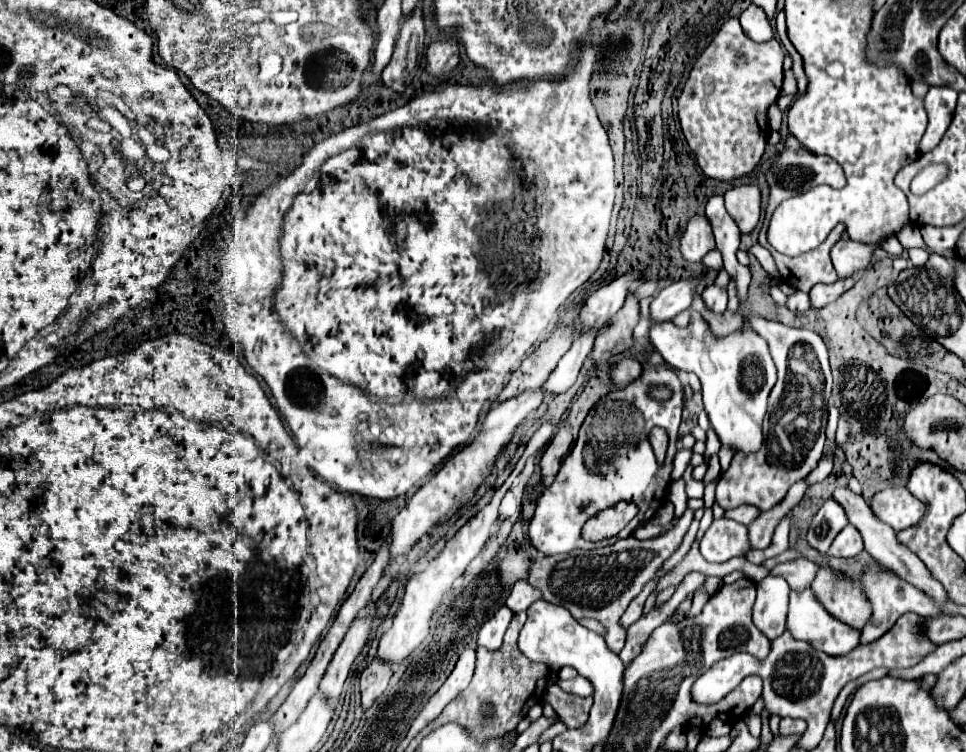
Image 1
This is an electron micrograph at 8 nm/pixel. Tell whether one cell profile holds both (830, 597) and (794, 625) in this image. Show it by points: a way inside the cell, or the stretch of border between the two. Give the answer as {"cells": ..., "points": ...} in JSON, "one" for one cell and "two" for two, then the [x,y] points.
{"cells":"two","points":[[810,586],[815,592],[816,598],[823,604],[823,607],[827,608],[827,611],[833,617],[850,625],[853,629],[861,631]]}

